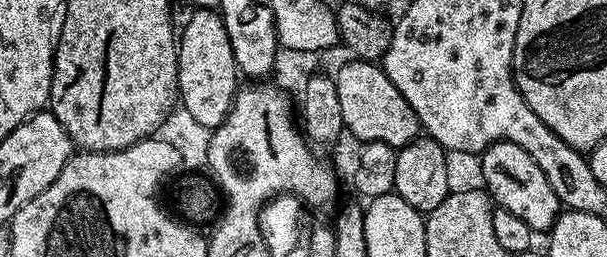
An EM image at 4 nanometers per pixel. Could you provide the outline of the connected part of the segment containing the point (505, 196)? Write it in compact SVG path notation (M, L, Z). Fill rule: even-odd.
M496 142L491 144L480 155L482 164L484 189L490 199L500 209L512 212L519 216L523 224L527 224L535 232L548 232L552 230L555 220L563 212L559 196L555 196L555 188L551 188L551 180L543 176L543 168L519 148L514 142Z

